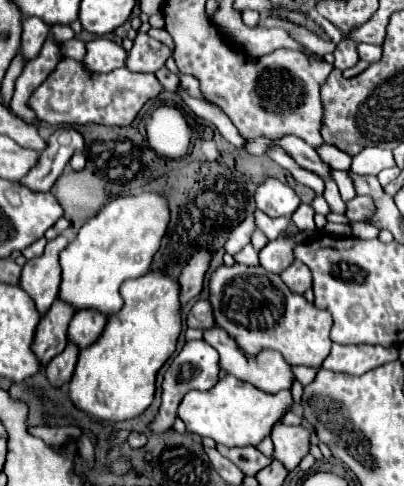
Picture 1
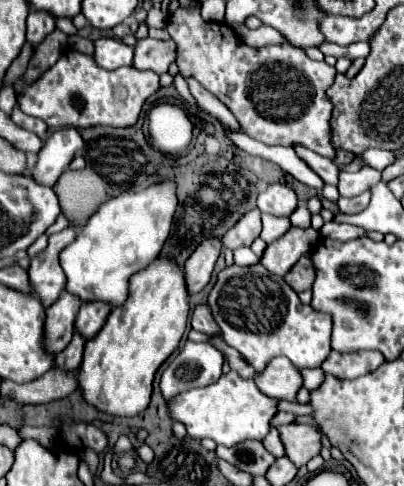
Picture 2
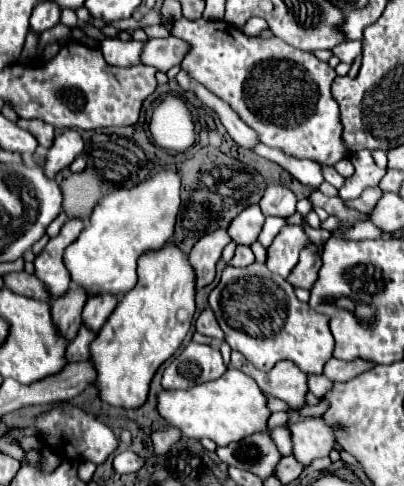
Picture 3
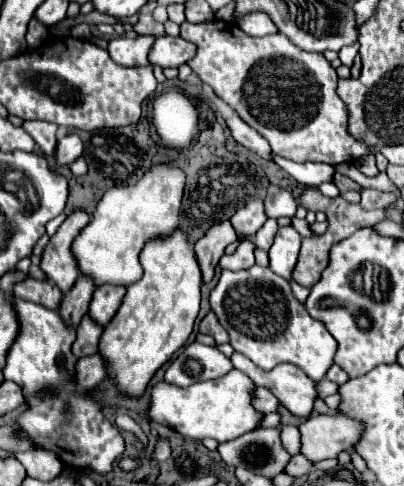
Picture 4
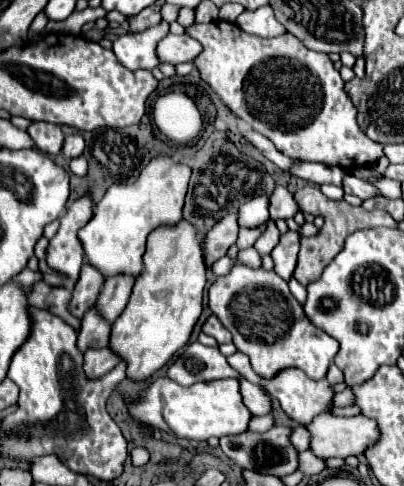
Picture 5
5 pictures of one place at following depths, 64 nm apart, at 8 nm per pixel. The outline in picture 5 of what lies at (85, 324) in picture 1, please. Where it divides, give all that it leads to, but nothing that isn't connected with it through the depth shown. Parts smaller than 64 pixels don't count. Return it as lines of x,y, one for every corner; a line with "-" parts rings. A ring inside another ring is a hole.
112,276
104,282
104,288
100,290
100,296
98,296
94,308
100,310
104,320
108,320
110,324
124,310
130,290
132,290
132,284
134,284
132,276

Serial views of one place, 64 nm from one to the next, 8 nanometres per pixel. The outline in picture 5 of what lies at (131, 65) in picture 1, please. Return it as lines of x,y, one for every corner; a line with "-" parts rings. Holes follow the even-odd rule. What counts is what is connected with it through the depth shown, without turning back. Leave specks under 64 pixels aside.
168,34
164,36
164,40
160,40
156,54
160,56
160,62
170,62
170,64
180,64
180,62
192,62
198,54
202,52
202,46
198,44
198,40
190,38
190,36
174,36

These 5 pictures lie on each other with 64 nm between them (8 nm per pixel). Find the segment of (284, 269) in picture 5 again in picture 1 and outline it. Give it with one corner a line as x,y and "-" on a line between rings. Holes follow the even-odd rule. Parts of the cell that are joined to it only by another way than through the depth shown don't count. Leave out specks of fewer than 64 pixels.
300,232
294,238
276,238
272,242
268,242
262,250
260,250
260,264
268,270
268,272
282,272
286,266
292,264
294,254
292,248
296,242
304,242
312,238
312,232

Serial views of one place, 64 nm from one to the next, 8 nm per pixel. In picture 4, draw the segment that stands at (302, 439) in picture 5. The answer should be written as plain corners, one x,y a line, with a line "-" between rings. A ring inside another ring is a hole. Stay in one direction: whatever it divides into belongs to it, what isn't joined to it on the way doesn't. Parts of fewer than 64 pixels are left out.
280,426
280,440
286,448
286,452
290,452
290,456
294,456
296,452
300,452
300,432
296,426

